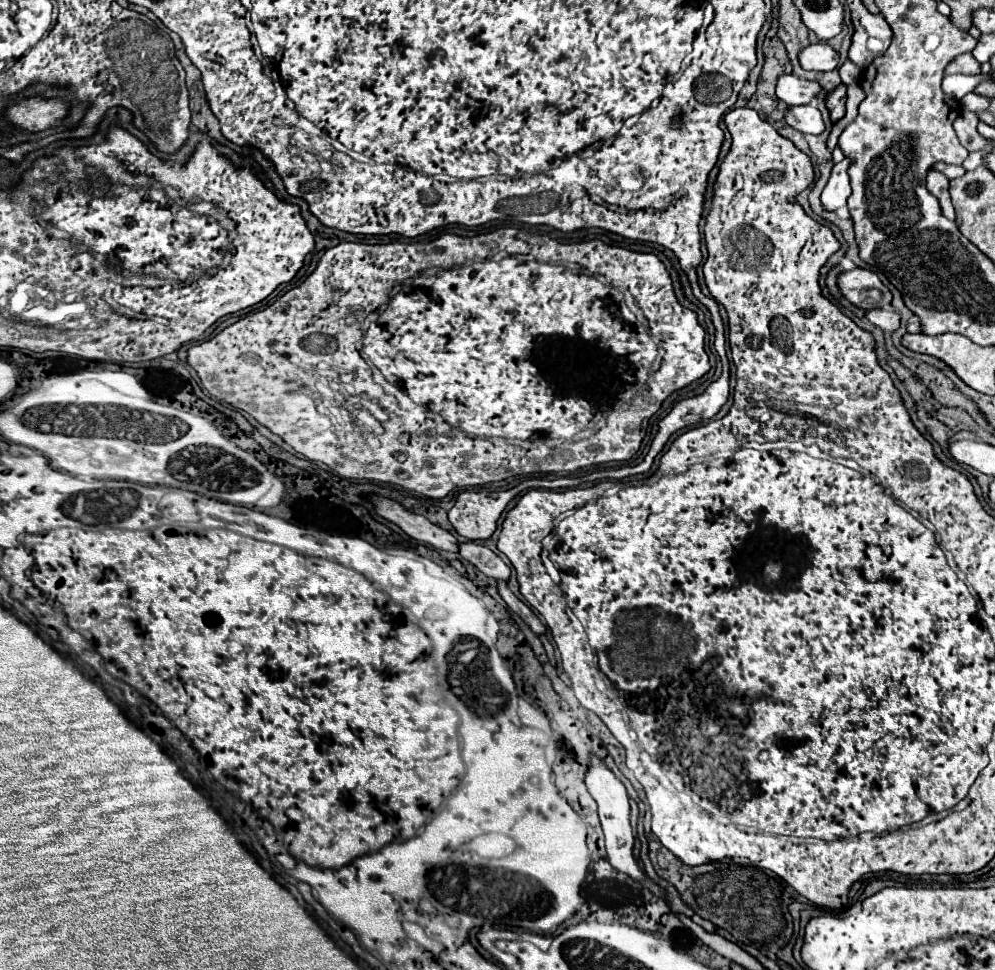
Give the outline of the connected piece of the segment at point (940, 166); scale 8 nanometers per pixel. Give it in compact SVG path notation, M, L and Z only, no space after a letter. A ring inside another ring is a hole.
M935 163L933 165L937 171L941 171L941 173L945 173L945 177L949 177L949 179L955 179L955 177L959 177L959 175L963 175L965 173L965 169L961 167L961 165L947 165L947 163Z

